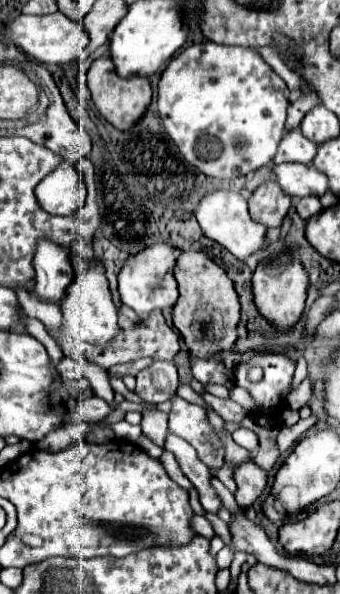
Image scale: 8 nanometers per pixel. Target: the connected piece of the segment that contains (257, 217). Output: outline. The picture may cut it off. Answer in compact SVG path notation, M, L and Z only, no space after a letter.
M277 182L261 184L249 198L251 218L267 228L279 228L287 216L289 206L291 196L287 196Z

